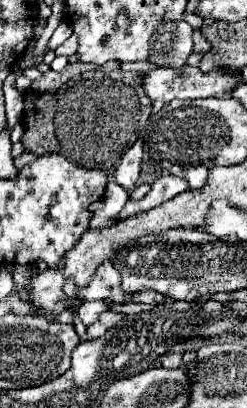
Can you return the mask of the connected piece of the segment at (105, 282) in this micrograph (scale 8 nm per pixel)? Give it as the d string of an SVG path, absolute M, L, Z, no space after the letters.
M101 263L97 267L93 279L85 287L77 287L73 279L65 279L65 293L73 299L79 297L81 301L101 301L111 297L115 303L129 303L131 295L121 291L121 275L111 267L111 263Z

